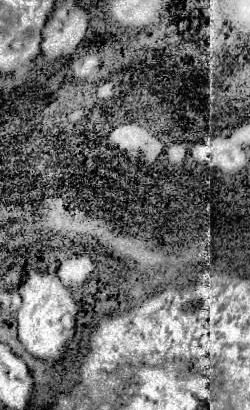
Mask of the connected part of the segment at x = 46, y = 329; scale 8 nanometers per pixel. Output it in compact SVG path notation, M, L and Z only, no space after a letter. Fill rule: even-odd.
M34 267L26 269L18 291L22 295L22 305L16 315L20 343L26 347L28 353L32 353L38 359L44 361L62 359L64 345L74 337L76 313L78 313L78 305L74 303L72 293L60 283L56 273L38 271Z

